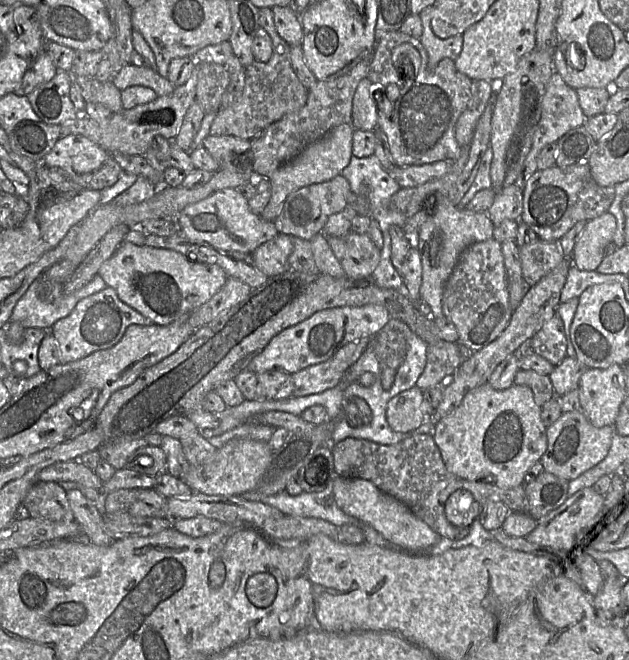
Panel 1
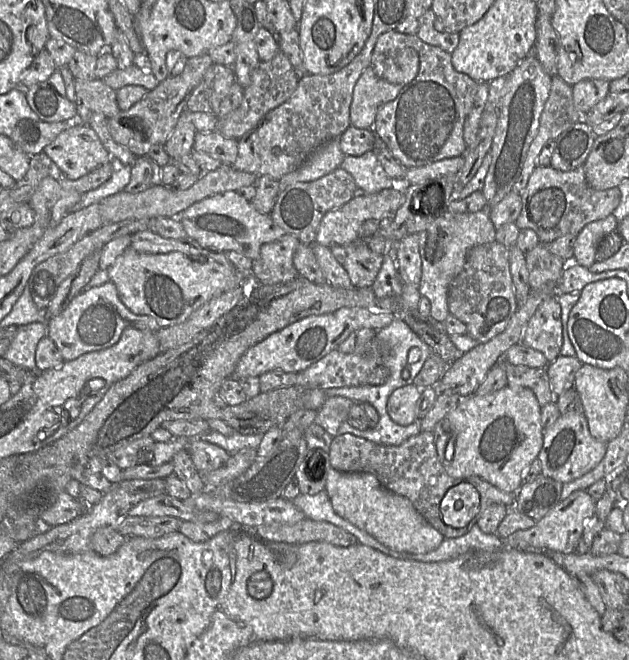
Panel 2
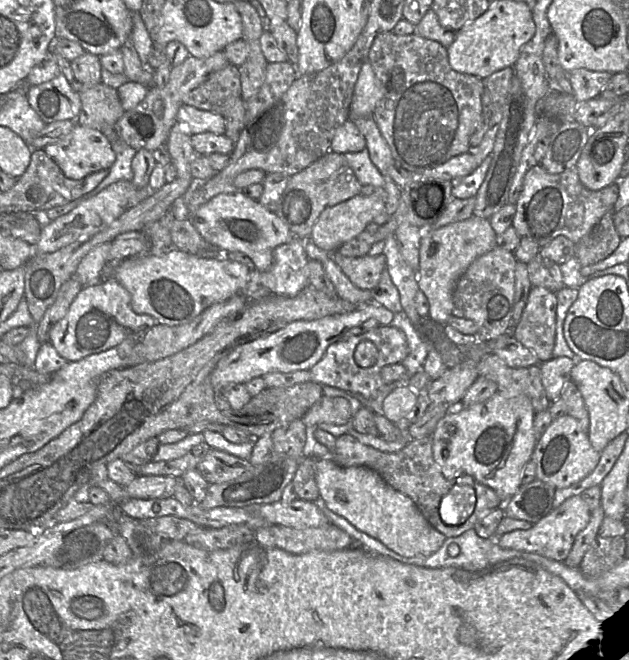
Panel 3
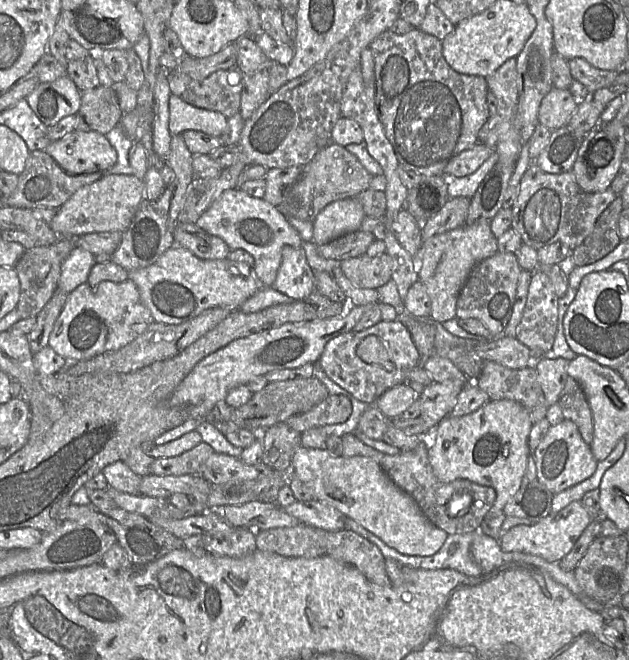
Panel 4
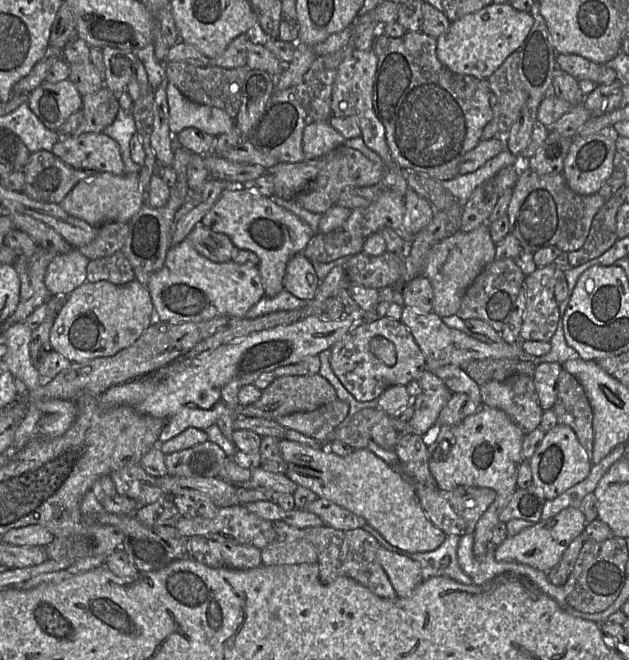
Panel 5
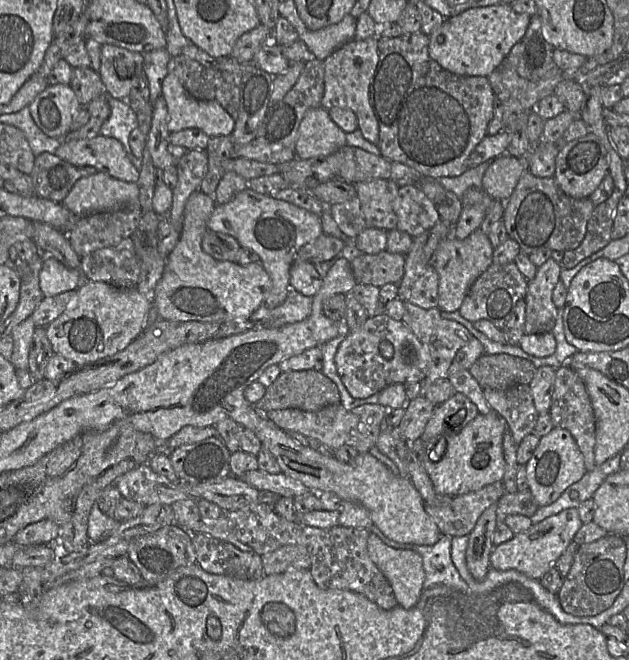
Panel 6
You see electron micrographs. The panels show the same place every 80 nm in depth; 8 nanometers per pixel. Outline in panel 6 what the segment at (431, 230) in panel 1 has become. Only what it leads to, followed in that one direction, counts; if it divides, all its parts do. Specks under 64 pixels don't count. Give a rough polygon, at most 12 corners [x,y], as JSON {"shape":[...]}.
{"shape":[[488,235],[448,237],[430,264],[439,276],[438,308],[460,309],[492,265]]}

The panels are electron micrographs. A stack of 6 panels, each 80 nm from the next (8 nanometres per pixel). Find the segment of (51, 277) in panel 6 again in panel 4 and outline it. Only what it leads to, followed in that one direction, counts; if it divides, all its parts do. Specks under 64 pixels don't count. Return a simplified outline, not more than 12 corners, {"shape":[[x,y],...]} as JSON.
{"shape":[[76,246],[61,266],[57,289],[87,282],[95,255]]}

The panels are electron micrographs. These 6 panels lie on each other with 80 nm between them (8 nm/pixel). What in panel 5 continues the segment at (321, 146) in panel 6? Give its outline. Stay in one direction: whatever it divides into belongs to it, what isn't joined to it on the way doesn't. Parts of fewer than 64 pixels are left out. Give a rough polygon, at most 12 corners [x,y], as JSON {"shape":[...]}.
{"shape":[[329,121],[303,132],[306,160],[322,158],[345,140]]}

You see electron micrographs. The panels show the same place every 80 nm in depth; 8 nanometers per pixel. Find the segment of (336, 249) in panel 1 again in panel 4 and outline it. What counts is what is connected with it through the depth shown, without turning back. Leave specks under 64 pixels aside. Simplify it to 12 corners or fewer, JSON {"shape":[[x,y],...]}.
{"shape":[[385,252],[340,261],[357,287],[377,290],[392,279]]}

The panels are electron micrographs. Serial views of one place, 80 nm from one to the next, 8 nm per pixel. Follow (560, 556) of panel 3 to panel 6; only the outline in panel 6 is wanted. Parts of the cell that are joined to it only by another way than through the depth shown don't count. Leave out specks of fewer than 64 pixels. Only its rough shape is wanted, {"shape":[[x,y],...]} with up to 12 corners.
{"shape":[[567,508],[494,546],[490,567],[539,580],[582,524]]}

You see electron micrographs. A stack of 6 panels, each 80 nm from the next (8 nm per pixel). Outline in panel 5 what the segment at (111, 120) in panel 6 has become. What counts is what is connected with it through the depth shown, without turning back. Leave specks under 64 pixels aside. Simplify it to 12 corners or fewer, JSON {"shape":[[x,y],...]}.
{"shape":[[120,107],[102,132],[119,144],[126,173],[138,174],[130,140],[137,132],[131,111]]}

